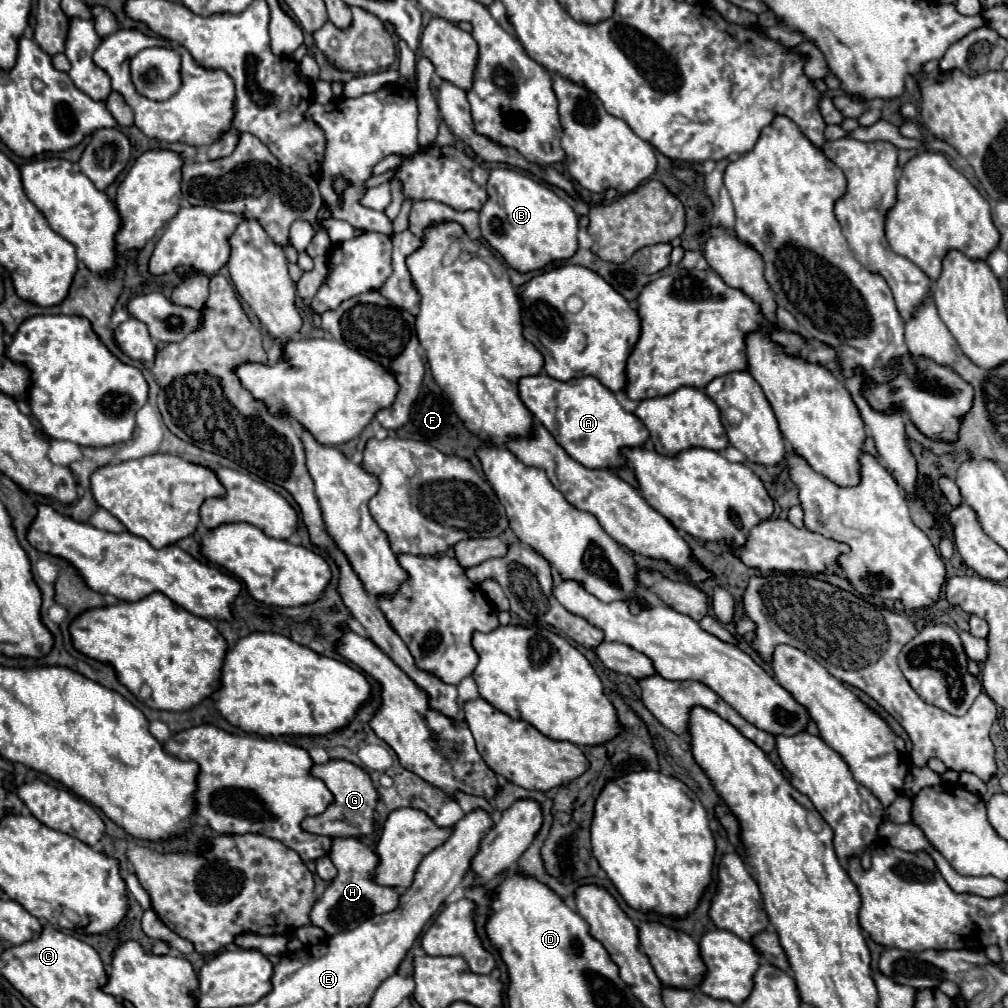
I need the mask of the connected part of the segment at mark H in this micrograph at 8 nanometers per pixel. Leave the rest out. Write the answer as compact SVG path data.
M334 839L330 849L330 859L338 869L336 879L326 887L324 897L318 899L312 907L312 923L322 927L326 935L336 935L342 931L350 931L364 923L366 919L382 913L390 913L398 907L400 893L396 887L384 887L374 881L374 871L378 867L378 855L374 849L364 845L360 839Z

